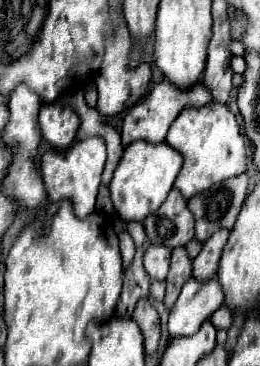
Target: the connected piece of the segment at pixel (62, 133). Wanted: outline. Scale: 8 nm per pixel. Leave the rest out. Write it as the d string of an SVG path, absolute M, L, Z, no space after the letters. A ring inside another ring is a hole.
M44 103L38 115L38 123L44 140L58 150L66 150L74 142L80 126L76 112L58 103Z

